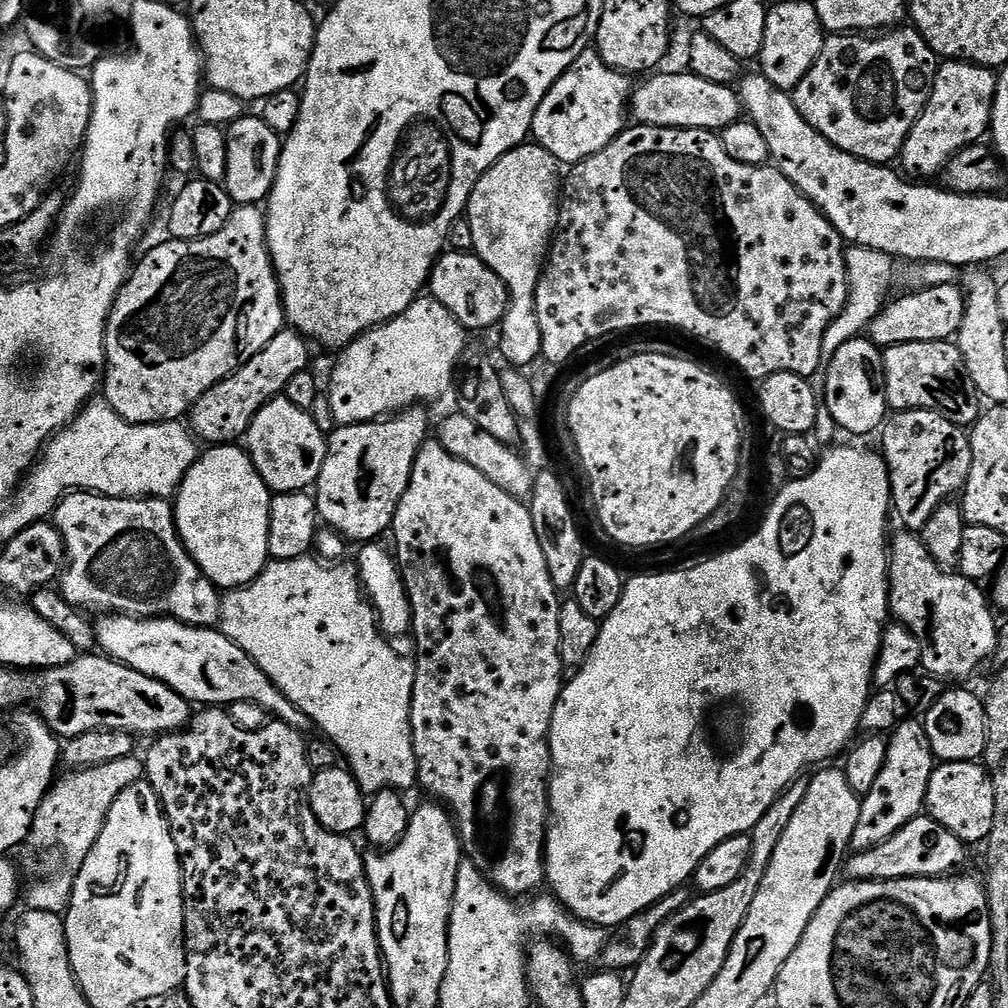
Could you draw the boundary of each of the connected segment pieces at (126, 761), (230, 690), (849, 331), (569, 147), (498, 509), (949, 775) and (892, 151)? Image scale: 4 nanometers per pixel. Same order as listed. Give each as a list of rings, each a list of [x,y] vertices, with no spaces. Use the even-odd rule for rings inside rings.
[[[136,754],[117,758],[115,762],[102,762],[93,768],[78,768],[65,773],[42,798],[27,839],[27,843],[33,844],[38,851],[48,852],[44,856],[44,880],[34,881],[29,888],[27,885],[27,907],[61,914],[68,911],[76,876],[82,870],[82,862],[86,862],[90,850],[94,850],[94,842],[98,842],[102,826],[106,826],[106,814],[110,814],[114,798],[118,798],[126,786],[134,786],[134,782],[146,776],[144,761]]]
[[[100,614],[94,627],[98,648],[120,664],[138,670],[174,690],[193,706],[227,706],[234,702],[254,702],[267,710],[269,717],[301,730],[310,721],[255,662],[229,636],[215,627],[196,628],[167,618],[145,618]]]
[[[851,245],[845,249],[845,258],[848,276],[847,304],[843,312],[827,327],[826,335],[822,340],[822,358],[819,359],[817,370],[809,377],[811,389],[815,401],[821,404],[818,416],[815,418],[815,426],[812,431],[812,440],[815,445],[829,447],[838,436],[838,429],[830,410],[823,405],[826,394],[826,375],[829,374],[830,362],[840,346],[846,342],[857,339],[866,329],[870,321],[875,318],[880,309],[883,308],[887,297],[885,291],[891,286],[894,280],[893,257],[882,254],[881,251],[870,250],[866,247]]]
[[[599,52],[581,54],[554,82],[534,114],[531,139],[542,145],[561,165],[571,166],[598,154],[624,131],[630,112],[633,81],[609,64]]]
[[[429,438],[418,450],[416,461],[406,486],[406,494],[398,502],[398,510],[392,519],[391,535],[396,535],[394,556],[404,578],[404,589],[412,604],[411,635],[416,635],[416,681],[412,691],[412,741],[416,755],[416,774],[419,787],[429,792],[452,814],[456,830],[460,833],[462,852],[491,884],[513,898],[524,898],[535,893],[539,884],[545,883],[544,840],[548,837],[548,781],[552,778],[552,751],[548,748],[548,731],[552,725],[554,706],[566,680],[566,669],[560,661],[558,618],[561,597],[546,570],[546,558],[542,546],[538,546],[538,534],[534,534],[534,522],[529,505],[506,494],[486,474],[478,474],[474,466],[466,466],[454,454],[444,449],[439,439]]]
[[[945,760],[937,763],[926,788],[927,815],[932,816],[950,834],[972,846],[987,841],[990,826],[994,826],[994,782],[987,767],[975,760]]]
[[[896,26],[883,34],[832,34],[825,39],[814,66],[791,93],[802,118],[834,146],[872,164],[887,165],[899,157],[934,86],[938,57],[915,27]]]

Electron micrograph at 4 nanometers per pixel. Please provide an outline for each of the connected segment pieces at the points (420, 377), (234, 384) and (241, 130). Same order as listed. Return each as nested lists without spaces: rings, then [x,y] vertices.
[[[421,295],[405,310],[401,316],[379,324],[369,332],[363,332],[347,348],[339,353],[340,361],[332,372],[332,385],[326,388],[326,404],[332,407],[332,416],[337,425],[366,424],[370,420],[387,418],[399,414],[406,408],[419,405],[420,400],[436,400],[448,387],[453,387],[454,377],[461,367],[466,345],[466,329],[461,326],[442,306],[442,302],[433,300],[431,295]]]
[[[285,326],[261,352],[250,358],[250,362],[241,364],[222,382],[206,390],[206,394],[198,398],[190,413],[190,421],[192,420],[190,428],[197,441],[215,446],[239,441],[239,436],[240,439],[247,437],[248,427],[251,426],[258,410],[262,410],[262,406],[266,406],[281,395],[286,382],[290,382],[294,374],[303,372],[309,367],[308,347],[310,344],[305,337],[295,328]]]
[[[246,114],[241,120],[235,120],[227,125],[228,134],[228,169],[223,185],[228,192],[228,197],[233,205],[242,204],[263,205],[278,174],[278,162],[280,161],[280,149],[282,147],[282,137],[259,116]]]

